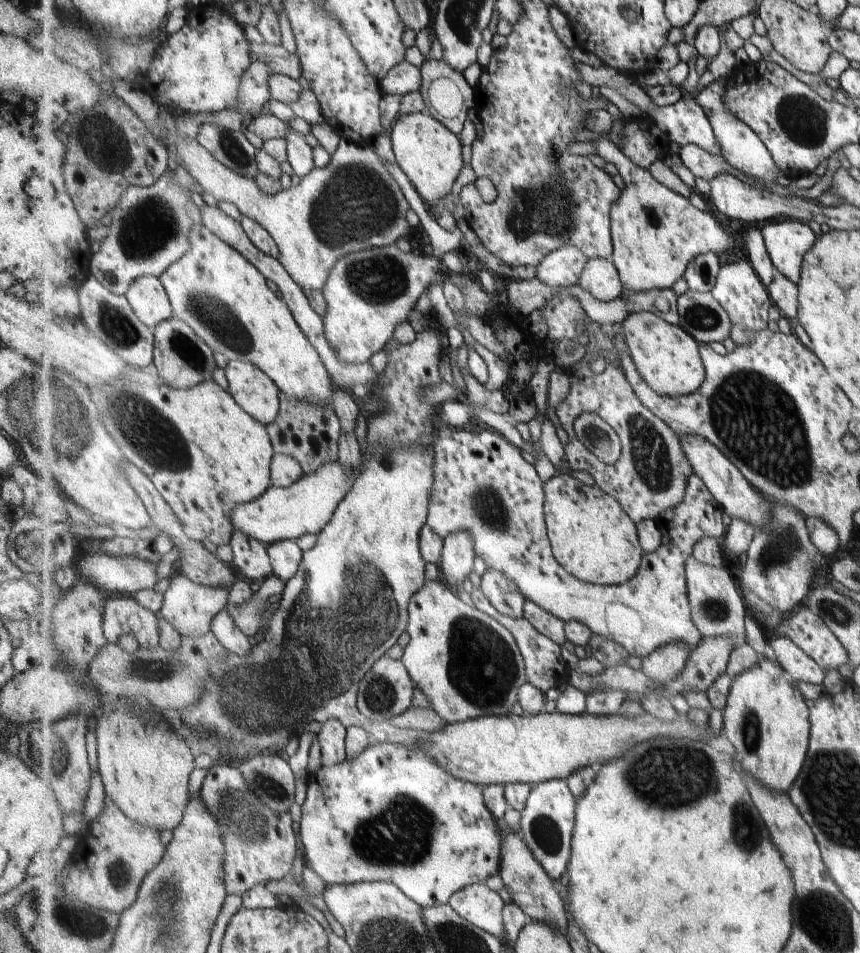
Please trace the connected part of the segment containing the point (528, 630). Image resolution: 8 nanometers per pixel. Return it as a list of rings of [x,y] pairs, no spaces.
[[[481,586],[473,588],[470,595],[472,602],[477,608],[480,608],[491,617],[496,618],[516,636],[517,644],[520,645],[522,655],[525,659],[529,683],[533,684],[533,686],[536,686],[544,693],[549,692],[551,688],[557,688],[557,686],[563,683],[569,685],[571,670],[565,663],[565,660],[563,660],[561,645],[557,644],[557,641],[551,640],[546,634],[539,632],[525,617],[516,619],[500,613],[495,606],[491,604],[487,596],[485,596]]]

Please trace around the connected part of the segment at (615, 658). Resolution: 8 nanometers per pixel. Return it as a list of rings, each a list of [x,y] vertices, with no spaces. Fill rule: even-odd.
[[[594,635],[588,645],[576,647],[575,654],[581,659],[594,657],[607,669],[627,665],[627,658],[631,656],[626,646],[603,635]]]

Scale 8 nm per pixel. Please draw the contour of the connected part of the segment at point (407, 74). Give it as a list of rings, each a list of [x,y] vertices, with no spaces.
[[[403,61],[398,64],[381,82],[384,94],[405,96],[422,88],[422,72],[411,62]]]

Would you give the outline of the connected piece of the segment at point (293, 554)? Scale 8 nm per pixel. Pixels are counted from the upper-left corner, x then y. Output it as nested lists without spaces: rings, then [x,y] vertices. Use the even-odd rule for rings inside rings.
[[[280,539],[268,546],[274,574],[289,580],[297,574],[305,552],[293,539]]]

